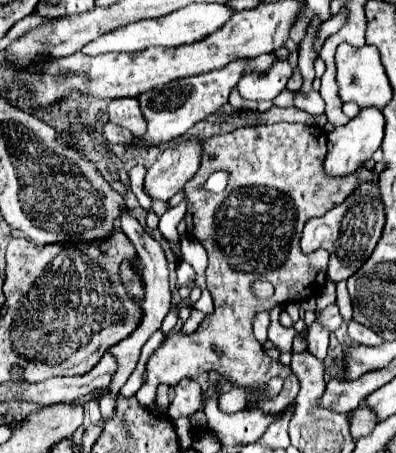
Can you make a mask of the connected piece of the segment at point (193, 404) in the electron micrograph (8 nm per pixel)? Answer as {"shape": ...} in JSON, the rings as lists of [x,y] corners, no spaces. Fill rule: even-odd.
{"shape":[[[181,380],[173,386],[173,402],[169,406],[169,418],[191,418],[197,410],[201,410],[203,404],[203,392],[201,384],[195,380]]]}

